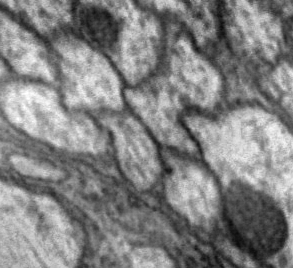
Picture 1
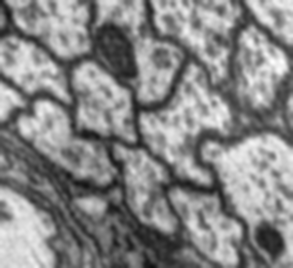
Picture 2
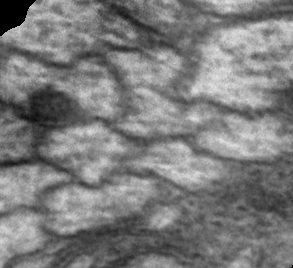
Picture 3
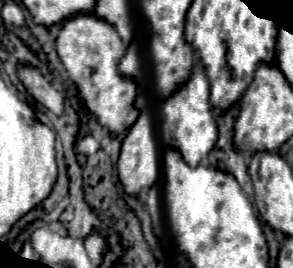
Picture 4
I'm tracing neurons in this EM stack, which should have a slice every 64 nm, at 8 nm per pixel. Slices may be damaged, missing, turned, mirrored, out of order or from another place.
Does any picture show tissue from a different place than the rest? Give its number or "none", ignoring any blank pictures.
none

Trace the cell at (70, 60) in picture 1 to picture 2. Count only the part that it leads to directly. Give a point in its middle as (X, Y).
(103, 107)

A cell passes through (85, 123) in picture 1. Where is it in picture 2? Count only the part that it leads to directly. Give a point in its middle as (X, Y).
(49, 129)

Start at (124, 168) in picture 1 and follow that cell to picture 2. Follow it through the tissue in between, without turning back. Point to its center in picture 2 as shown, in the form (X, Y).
(145, 179)

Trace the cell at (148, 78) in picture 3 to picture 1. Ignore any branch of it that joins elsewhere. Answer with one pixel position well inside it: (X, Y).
(187, 79)

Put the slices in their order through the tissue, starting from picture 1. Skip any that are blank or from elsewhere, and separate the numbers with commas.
1, 4, 3, 2

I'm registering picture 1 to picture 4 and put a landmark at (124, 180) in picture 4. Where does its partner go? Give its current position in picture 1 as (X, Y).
(141, 196)

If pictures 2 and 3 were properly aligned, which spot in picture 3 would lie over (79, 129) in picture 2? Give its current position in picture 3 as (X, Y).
(102, 185)

